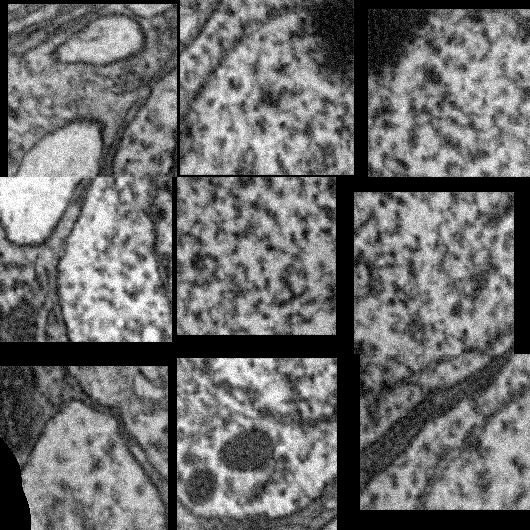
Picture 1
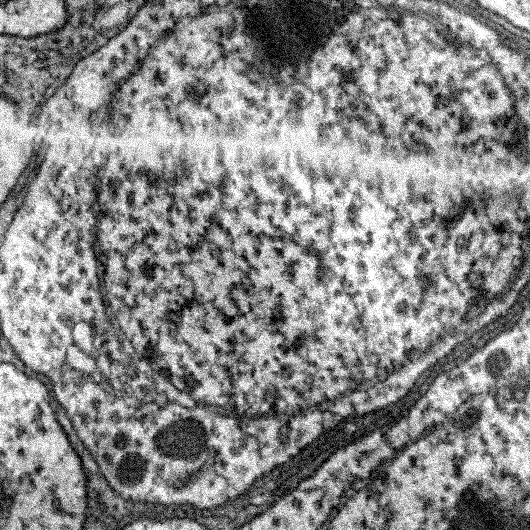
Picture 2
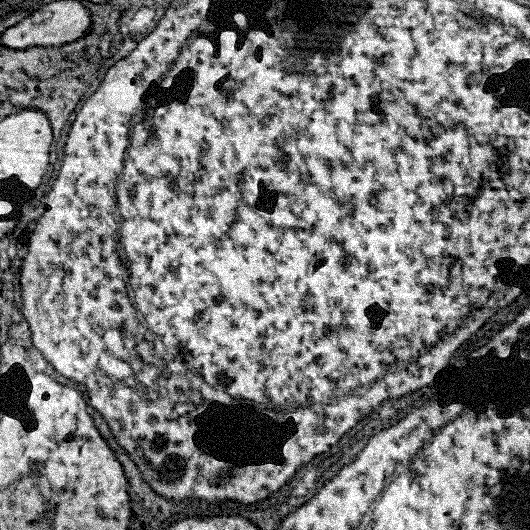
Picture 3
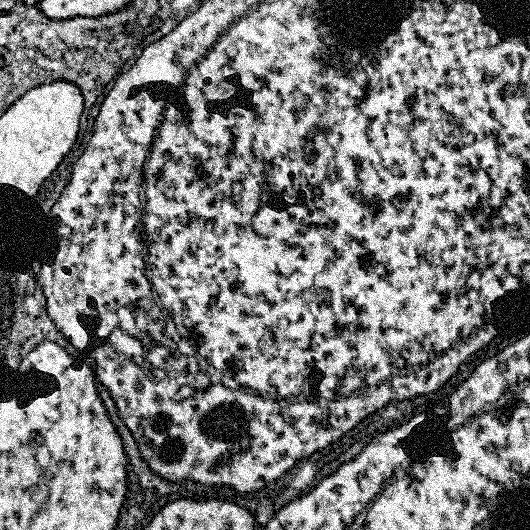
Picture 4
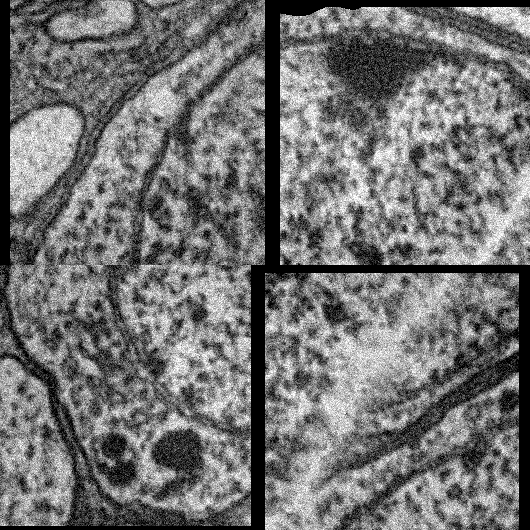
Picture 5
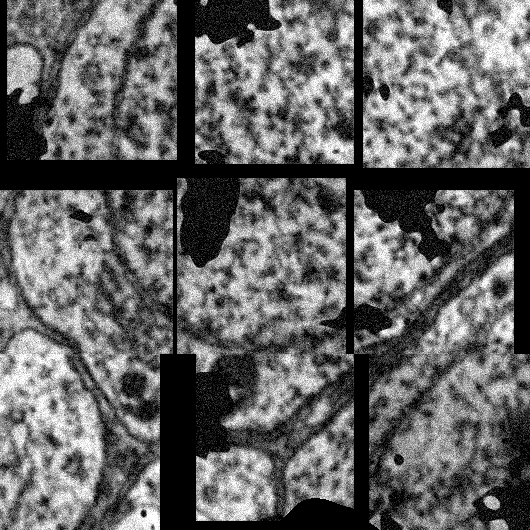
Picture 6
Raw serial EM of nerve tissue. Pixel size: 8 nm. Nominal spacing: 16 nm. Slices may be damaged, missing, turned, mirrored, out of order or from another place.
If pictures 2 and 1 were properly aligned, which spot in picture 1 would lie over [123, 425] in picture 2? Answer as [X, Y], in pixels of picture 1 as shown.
[188, 442]

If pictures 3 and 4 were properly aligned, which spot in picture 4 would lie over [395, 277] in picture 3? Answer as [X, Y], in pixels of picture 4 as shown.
[412, 281]

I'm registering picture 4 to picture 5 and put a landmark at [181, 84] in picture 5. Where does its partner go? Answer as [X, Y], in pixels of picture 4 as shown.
[176, 54]

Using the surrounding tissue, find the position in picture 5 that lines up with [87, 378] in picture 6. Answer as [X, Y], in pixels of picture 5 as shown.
[68, 430]

